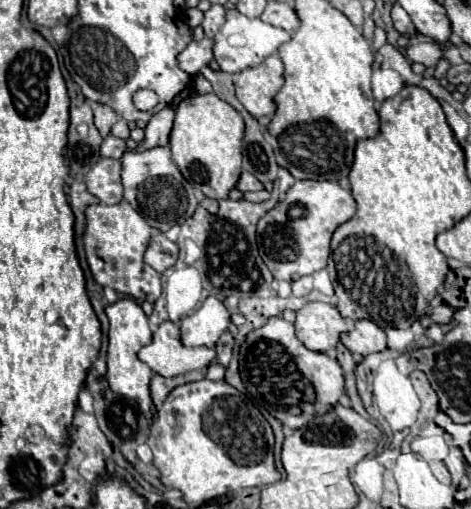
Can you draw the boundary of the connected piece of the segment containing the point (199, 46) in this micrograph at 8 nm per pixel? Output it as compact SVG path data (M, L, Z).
M203 38L201 42L191 42L181 54L179 54L179 68L187 74L199 72L205 64L213 60L213 38Z

